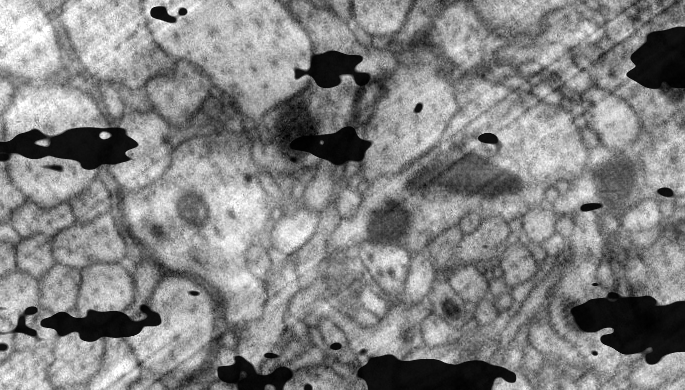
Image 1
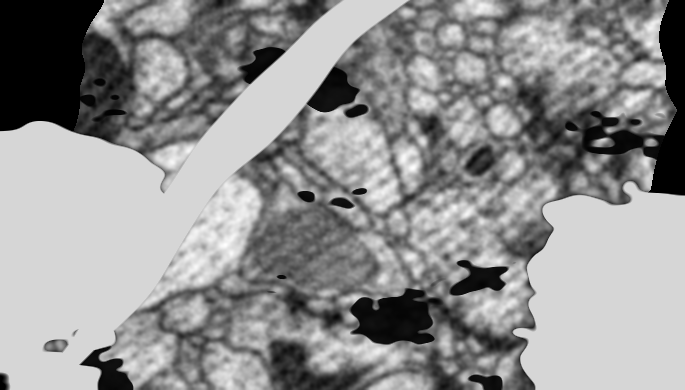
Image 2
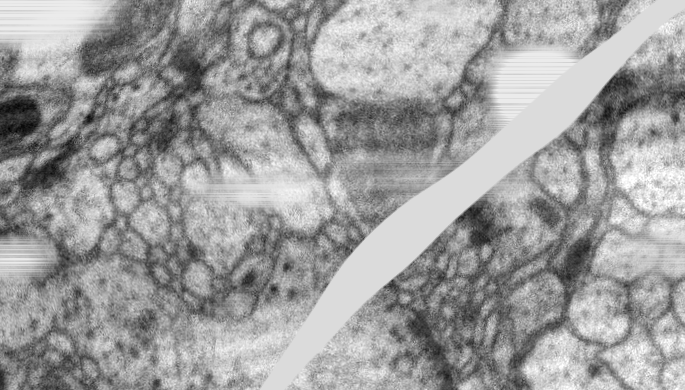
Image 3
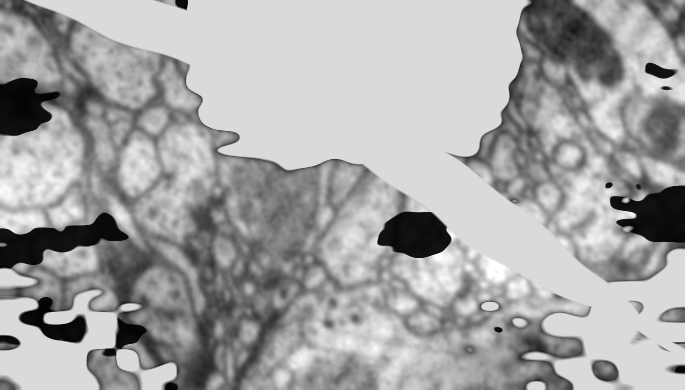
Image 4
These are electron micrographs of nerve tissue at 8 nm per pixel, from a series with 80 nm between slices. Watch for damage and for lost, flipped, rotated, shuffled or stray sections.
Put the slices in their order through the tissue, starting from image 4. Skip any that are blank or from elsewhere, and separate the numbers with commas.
4, 3, 2, 1

